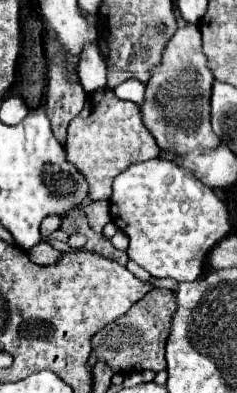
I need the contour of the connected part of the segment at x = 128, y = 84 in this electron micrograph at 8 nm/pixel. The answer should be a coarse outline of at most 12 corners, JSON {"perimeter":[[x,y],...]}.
{"perimeter":[[125,79],[113,87],[119,99],[139,105],[145,85],[139,79]]}

